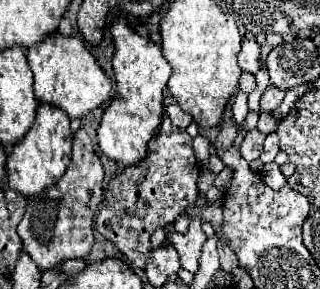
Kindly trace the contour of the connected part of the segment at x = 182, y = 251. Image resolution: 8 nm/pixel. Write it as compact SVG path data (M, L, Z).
M193 218L189 224L189 230L185 234L171 234L169 242L177 248L179 258L181 258L181 268L189 272L199 270L199 256L201 256L201 246L205 242L205 232L201 230L201 218Z

